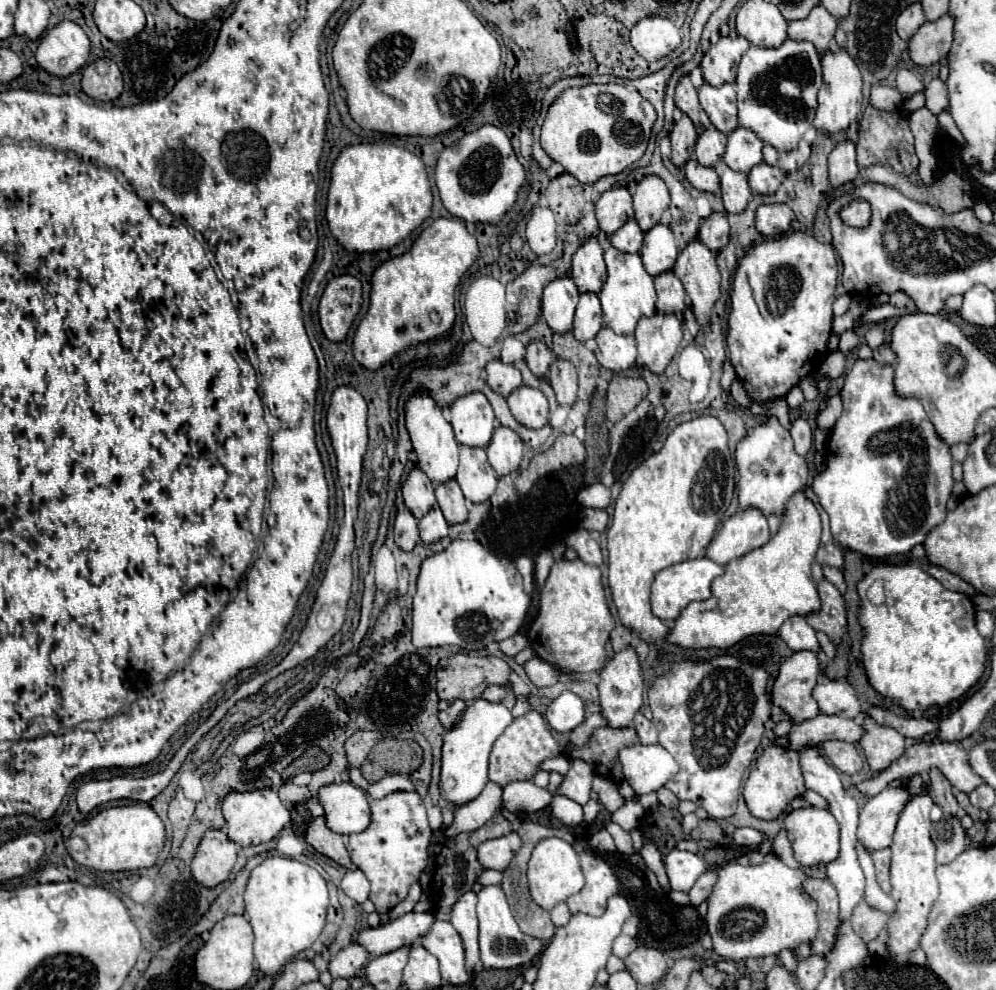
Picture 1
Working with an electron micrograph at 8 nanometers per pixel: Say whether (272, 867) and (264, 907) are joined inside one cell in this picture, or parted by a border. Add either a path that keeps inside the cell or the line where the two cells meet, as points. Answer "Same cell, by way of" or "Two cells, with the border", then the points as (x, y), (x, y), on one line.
Same cell, by way of (267, 887)

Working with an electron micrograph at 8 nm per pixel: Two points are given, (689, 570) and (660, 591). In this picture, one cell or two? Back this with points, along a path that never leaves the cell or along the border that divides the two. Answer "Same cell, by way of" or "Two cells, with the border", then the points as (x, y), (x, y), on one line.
Same cell, by way of (662, 591)

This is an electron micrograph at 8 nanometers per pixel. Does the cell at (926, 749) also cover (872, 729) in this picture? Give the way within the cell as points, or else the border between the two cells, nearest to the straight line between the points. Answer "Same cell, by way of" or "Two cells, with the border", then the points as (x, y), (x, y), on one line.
Two cells, with the border (876, 774), (880, 773), (880, 771), (885, 771), (897, 760), (905, 751), (908, 743)

